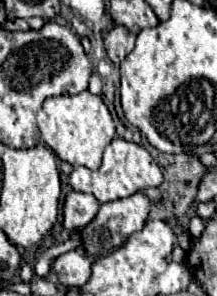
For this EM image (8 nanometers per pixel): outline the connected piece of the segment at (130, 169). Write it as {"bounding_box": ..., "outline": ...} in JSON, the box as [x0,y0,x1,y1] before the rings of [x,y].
{"bounding_box":[69,138,163,202],"outline":[[[123,138],[111,140],[111,144],[105,148],[103,164],[99,166],[99,170],[89,170],[85,166],[77,166],[69,176],[69,184],[73,190],[93,194],[99,202],[127,198],[149,186],[159,186],[161,182],[163,182],[163,174],[161,174],[159,166],[155,164],[155,160],[151,158],[151,154],[143,146],[139,146],[135,142],[127,142]]]}

